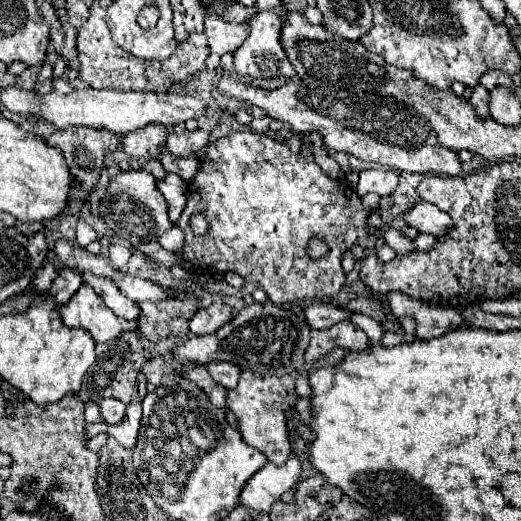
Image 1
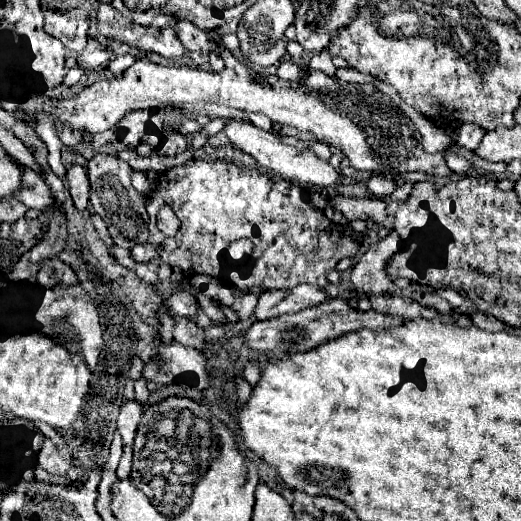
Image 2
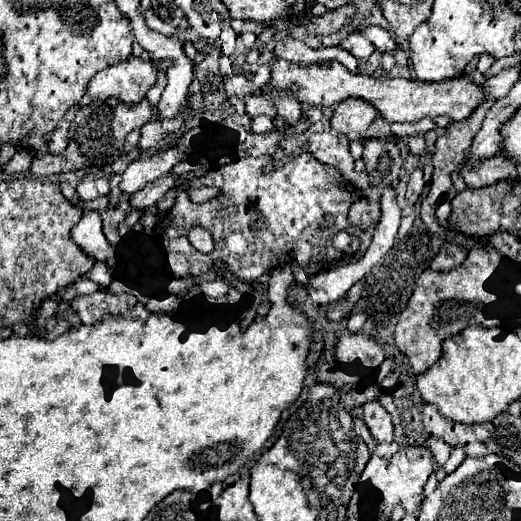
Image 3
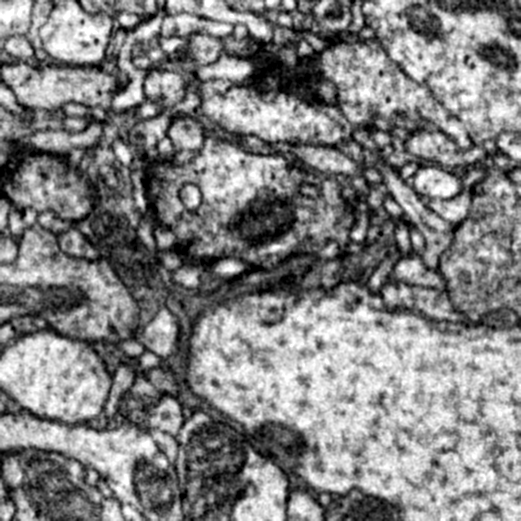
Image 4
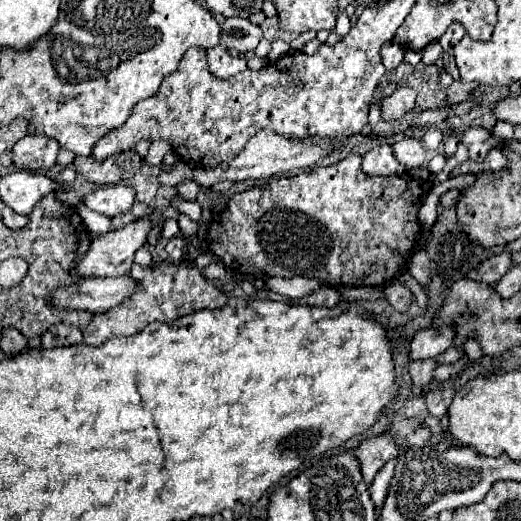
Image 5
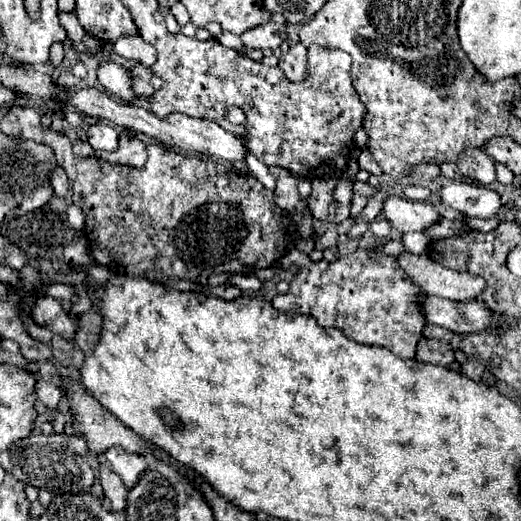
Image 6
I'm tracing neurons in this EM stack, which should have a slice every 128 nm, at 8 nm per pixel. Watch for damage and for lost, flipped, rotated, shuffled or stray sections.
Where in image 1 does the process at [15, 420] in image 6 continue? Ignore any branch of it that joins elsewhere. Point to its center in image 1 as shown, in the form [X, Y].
[34, 352]

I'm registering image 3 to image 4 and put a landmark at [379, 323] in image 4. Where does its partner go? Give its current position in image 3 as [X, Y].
[148, 331]

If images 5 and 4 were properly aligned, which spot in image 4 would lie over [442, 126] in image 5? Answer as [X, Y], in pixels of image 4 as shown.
[118, 102]

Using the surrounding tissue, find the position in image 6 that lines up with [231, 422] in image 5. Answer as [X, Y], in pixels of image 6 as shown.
[262, 421]

